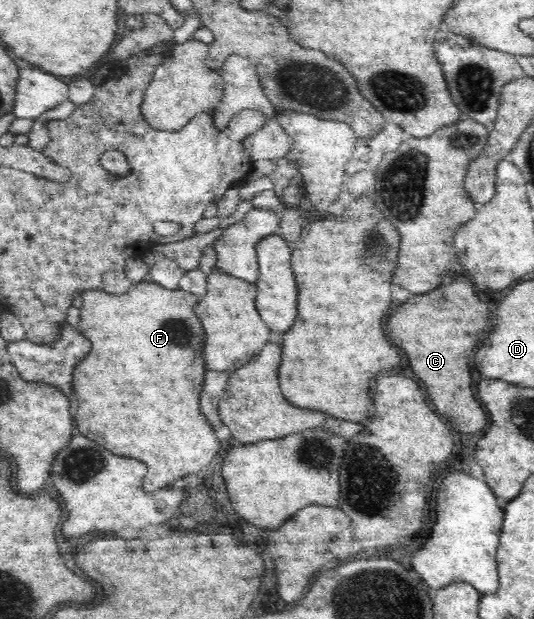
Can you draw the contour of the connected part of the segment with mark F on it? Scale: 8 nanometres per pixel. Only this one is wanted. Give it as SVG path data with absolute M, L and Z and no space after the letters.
M139 282L125 293L107 293L101 289L87 289L81 293L78 330L93 343L91 353L75 367L73 391L77 397L75 423L81 433L101 447L133 457L147 467L143 489L147 493L170 486L175 479L185 478L207 467L217 455L221 441L215 437L213 427L203 417L199 399L205 377L205 331L193 313L200 297L183 289L167 289L158 283Z

